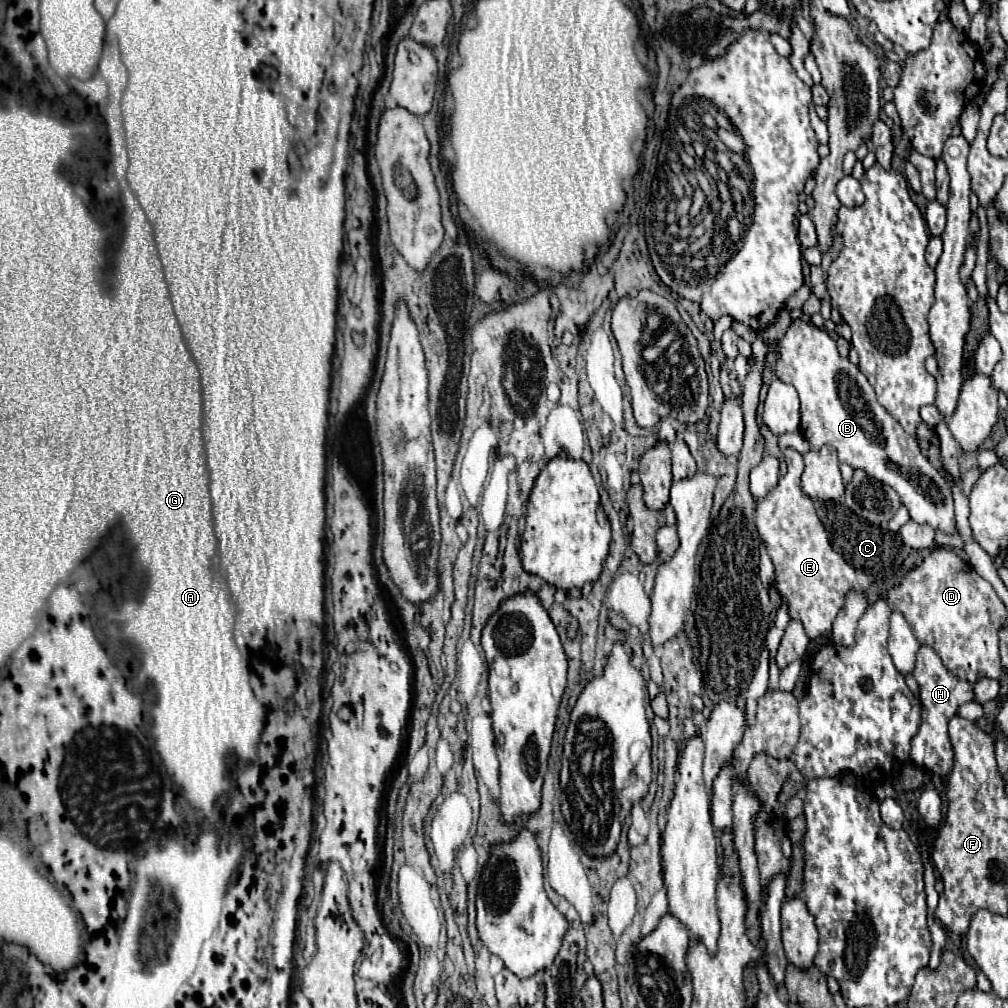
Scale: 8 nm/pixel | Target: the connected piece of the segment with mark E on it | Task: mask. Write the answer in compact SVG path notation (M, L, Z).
M785 448L783 454L787 460L787 474L779 478L773 492L757 502L757 532L767 544L769 558L775 564L779 592L789 600L789 616L799 618L807 630L807 636L813 640L831 630L847 590L859 590L859 586L855 580L855 570L831 548L829 536L815 514L813 500L801 490L801 474L805 468L801 452Z

